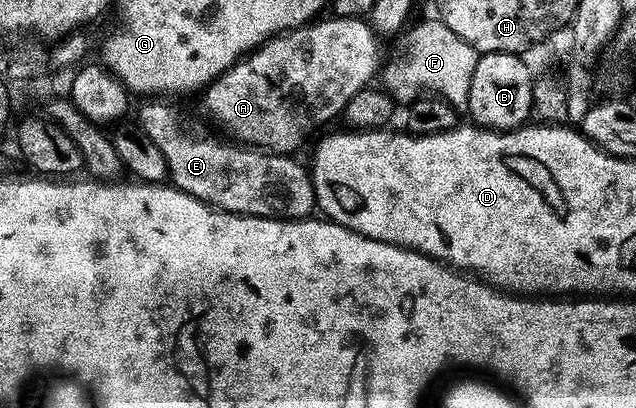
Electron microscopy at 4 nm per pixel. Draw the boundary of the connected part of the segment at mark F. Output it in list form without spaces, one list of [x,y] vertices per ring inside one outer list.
[[[437,18],[422,20],[412,28],[405,33],[406,53],[395,64],[385,65],[385,91],[398,102],[410,102],[423,94],[433,94],[443,96],[449,104],[459,110],[465,109],[470,103],[472,74],[478,65],[480,53],[468,46],[464,38],[452,34],[452,30],[448,30],[448,26]]]

